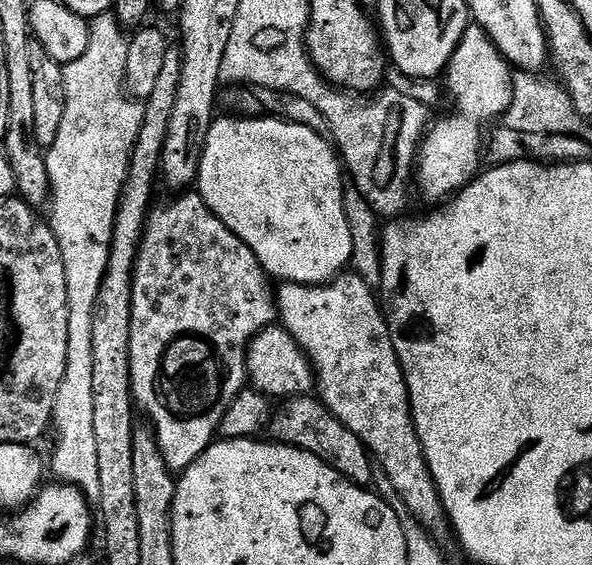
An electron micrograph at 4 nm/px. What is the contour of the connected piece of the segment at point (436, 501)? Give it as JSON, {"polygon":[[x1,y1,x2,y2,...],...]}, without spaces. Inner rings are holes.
{"polygon":[[340,273,330,283,310,287,283,283,277,291,277,319,297,341,315,370,318,398,345,425,353,429,368,451,381,462,407,506,407,515,430,531,436,540,449,535,447,511,431,476,411,416,407,382,393,349,387,316,376,292,361,276]]}

